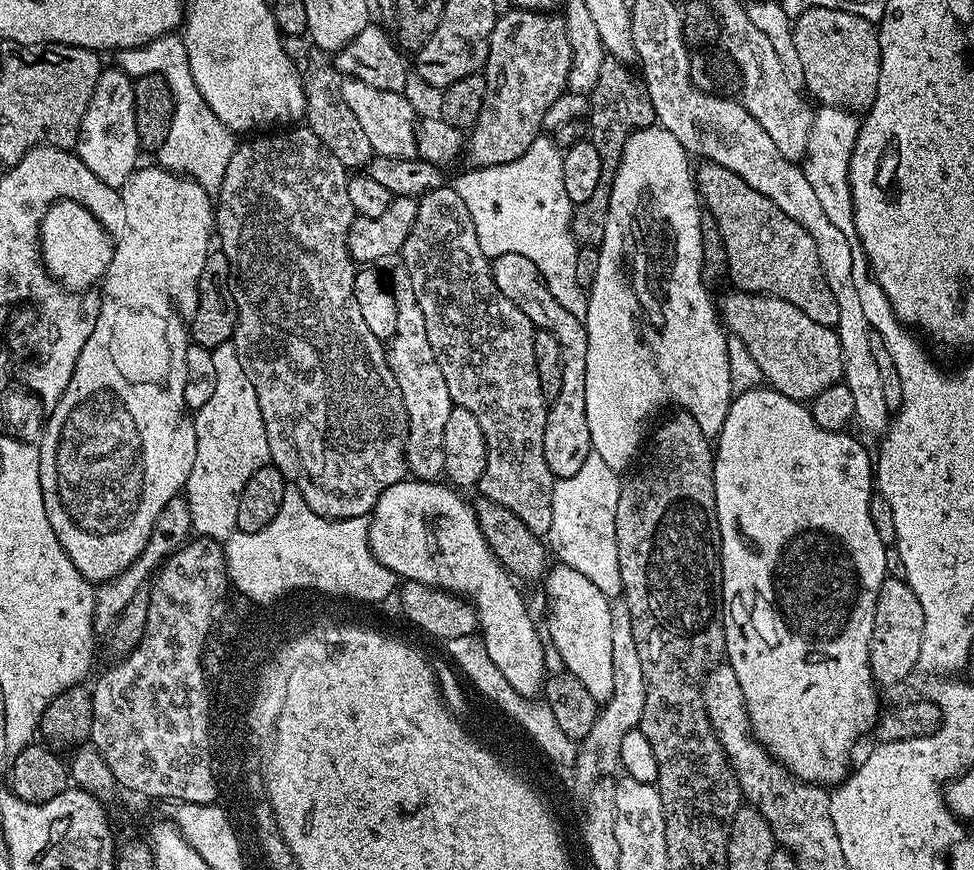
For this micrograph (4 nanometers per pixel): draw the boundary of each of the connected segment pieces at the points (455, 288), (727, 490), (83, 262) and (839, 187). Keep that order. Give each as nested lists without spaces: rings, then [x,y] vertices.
[[[438,186],[434,190],[425,192],[423,196],[416,200],[416,217],[414,224],[410,226],[410,232],[402,249],[402,267],[410,274],[410,282],[414,286],[414,298],[418,306],[422,306],[422,318],[426,318],[426,338],[434,350],[434,358],[438,362],[438,370],[442,370],[442,378],[446,378],[446,390],[450,390],[450,398],[455,407],[462,410],[470,410],[474,418],[478,418],[478,426],[482,426],[482,434],[486,438],[486,470],[482,474],[478,485],[479,495],[486,500],[498,502],[498,506],[506,506],[506,510],[511,510],[513,514],[518,514],[526,526],[537,536],[547,537],[550,530],[550,518],[552,517],[552,486],[554,477],[550,466],[546,466],[546,454],[542,454],[542,434],[546,434],[546,414],[548,413],[549,401],[545,400],[542,394],[542,386],[538,386],[538,366],[534,366],[534,334],[537,329],[498,290],[498,286],[492,278],[492,266],[490,257],[482,252],[482,247],[478,244],[478,234],[475,233],[474,222],[470,216],[470,210],[466,208],[465,202],[458,196],[452,186]]]
[[[757,386],[754,388],[745,388],[733,399],[732,404],[728,407],[726,422],[722,426],[718,439],[714,444],[714,494],[716,495],[716,521],[718,522],[718,547],[720,550],[720,598],[724,609],[724,651],[726,653],[726,663],[732,667],[734,674],[738,674],[738,686],[742,686],[742,698],[750,718],[752,734],[758,743],[764,745],[764,749],[780,763],[784,769],[792,776],[799,780],[805,780],[808,784],[818,784],[821,786],[835,786],[848,779],[850,775],[850,764],[848,768],[848,759],[852,756],[852,747],[856,744],[859,736],[867,737],[872,729],[876,726],[876,720],[882,711],[880,704],[881,693],[878,691],[878,685],[872,679],[870,662],[868,661],[868,643],[872,637],[872,627],[874,626],[874,606],[878,606],[878,590],[882,582],[888,576],[886,570],[886,545],[882,538],[878,538],[878,530],[874,530],[874,522],[870,522],[870,498],[874,494],[874,460],[868,452],[855,440],[854,437],[848,436],[847,431],[831,432],[822,430],[818,422],[814,422],[811,411],[801,401],[786,398],[786,394],[776,392],[771,386]]]
[[[70,199],[58,200],[48,208],[40,226],[39,251],[49,273],[70,291],[87,291],[99,283],[107,270],[112,257],[113,241],[109,240],[107,229],[80,203]]]
[[[817,107],[812,114],[808,150],[804,153],[802,161],[806,182],[810,182],[810,187],[814,190],[815,201],[822,204],[830,223],[838,226],[838,230],[842,230],[842,234],[846,234],[850,241],[856,240],[856,227],[848,171],[850,154],[854,150],[854,142],[859,133],[860,120],[857,113],[849,112],[846,108]]]

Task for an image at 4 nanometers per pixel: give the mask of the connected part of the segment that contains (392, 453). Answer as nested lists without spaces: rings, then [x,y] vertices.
[[[296,126],[281,132],[284,132],[281,136],[260,134],[245,139],[248,140],[245,144],[244,141],[237,143],[218,189],[220,197],[217,195],[214,200],[214,232],[218,240],[220,236],[219,251],[226,254],[232,271],[232,293],[238,306],[234,343],[238,359],[242,361],[242,370],[246,370],[246,378],[250,378],[254,394],[258,394],[258,410],[262,410],[266,442],[270,442],[271,463],[284,475],[285,481],[296,488],[298,494],[302,494],[306,506],[310,506],[314,514],[324,516],[327,520],[353,520],[359,516],[367,517],[378,502],[382,490],[405,479],[404,437],[408,428],[408,415],[402,402],[402,390],[398,390],[398,378],[394,378],[394,370],[390,370],[388,365],[385,345],[374,338],[374,334],[370,334],[370,326],[366,326],[366,321],[358,311],[358,298],[354,298],[358,265],[348,253],[348,231],[357,215],[354,206],[350,206],[349,169],[338,162],[338,158],[334,158],[326,146],[322,146],[320,139],[308,127]]]

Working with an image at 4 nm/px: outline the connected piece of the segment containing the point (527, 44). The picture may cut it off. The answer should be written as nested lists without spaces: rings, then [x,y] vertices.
[[[512,8],[508,13],[497,15],[496,25],[490,34],[490,54],[482,73],[486,86],[486,98],[482,98],[482,110],[478,122],[470,130],[466,144],[466,160],[476,168],[502,166],[521,158],[542,132],[542,117],[554,98],[561,96],[568,86],[570,70],[570,42],[566,39],[563,15],[547,12],[531,12]]]

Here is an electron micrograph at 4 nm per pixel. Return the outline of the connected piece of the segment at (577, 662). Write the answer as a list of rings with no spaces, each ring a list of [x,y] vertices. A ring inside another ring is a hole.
[[[555,563],[544,578],[548,608],[547,639],[560,653],[568,671],[593,695],[598,704],[610,698],[614,686],[611,668],[611,601],[584,574],[566,564]]]

